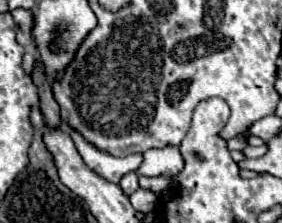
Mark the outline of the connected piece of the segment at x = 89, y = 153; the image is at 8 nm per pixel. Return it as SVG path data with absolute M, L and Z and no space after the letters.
M68 126L66 132L72 136L72 140L74 140L78 152L80 152L80 156L84 158L84 162L86 162L92 170L96 170L100 176L108 178L108 180L114 182L114 184L118 184L120 178L126 176L128 172L136 172L136 170L140 168L142 160L144 160L142 154L128 154L128 156L122 156L122 158L112 156L112 154L96 148L94 144L90 144L90 142L88 142L80 132L76 132L74 128Z

